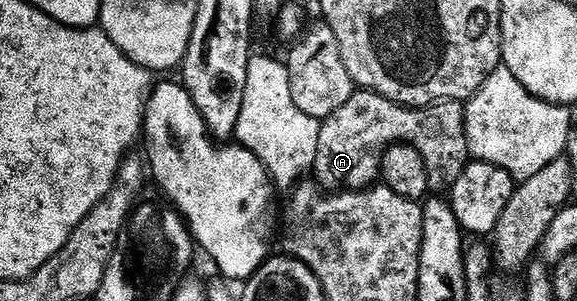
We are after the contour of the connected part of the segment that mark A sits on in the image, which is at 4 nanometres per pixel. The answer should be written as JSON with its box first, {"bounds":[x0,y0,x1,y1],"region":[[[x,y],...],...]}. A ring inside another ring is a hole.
{"bounds":[311,91,471,191],"region":[[[354,91],[351,99],[347,99],[347,103],[343,103],[343,107],[335,111],[335,115],[321,122],[319,147],[311,170],[312,176],[326,191],[360,191],[370,188],[378,184],[381,160],[391,142],[413,145],[428,162],[436,163],[440,157],[450,157],[453,160],[452,176],[463,175],[465,166],[471,160],[465,130],[465,105],[460,101],[447,101],[432,106],[428,113],[433,121],[445,117],[441,126],[431,126],[429,133],[421,129],[420,123],[417,122],[418,110],[386,101],[378,93]],[[389,120],[393,120],[389,125],[390,138],[385,133],[376,133],[373,130],[373,125]]]}

